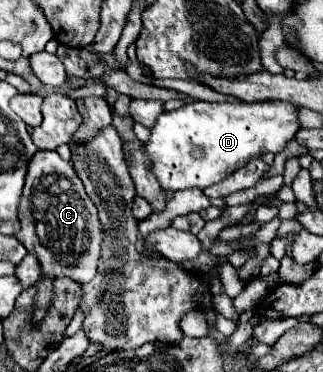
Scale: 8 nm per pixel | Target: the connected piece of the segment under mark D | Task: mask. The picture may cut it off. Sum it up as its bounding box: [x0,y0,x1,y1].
[143,101,299,195]

